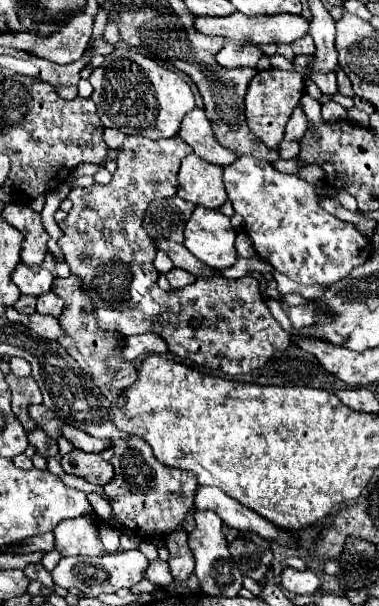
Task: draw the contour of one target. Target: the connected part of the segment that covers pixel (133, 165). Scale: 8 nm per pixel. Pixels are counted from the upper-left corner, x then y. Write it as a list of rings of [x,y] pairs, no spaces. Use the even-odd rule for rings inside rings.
[[[130,135],[118,147],[118,169],[112,175],[108,185],[94,183],[86,189],[72,189],[70,199],[74,207],[70,209],[60,229],[64,237],[58,241],[64,251],[66,263],[70,271],[82,279],[84,291],[92,297],[96,307],[98,323],[102,329],[116,329],[120,335],[140,335],[140,333],[158,333],[166,343],[174,357],[188,359],[200,367],[218,369],[226,375],[250,373],[262,367],[276,351],[282,351],[290,345],[288,333],[280,327],[280,323],[270,315],[266,303],[260,299],[260,285],[254,277],[244,275],[240,279],[224,279],[220,275],[200,277],[194,285],[176,291],[162,291],[158,287],[158,271],[154,267],[156,247],[148,233],[144,233],[142,219],[148,205],[158,197],[176,195],[178,187],[178,169],[180,161],[192,153],[192,147],[186,145],[180,137],[170,139],[146,139],[140,135]]]

